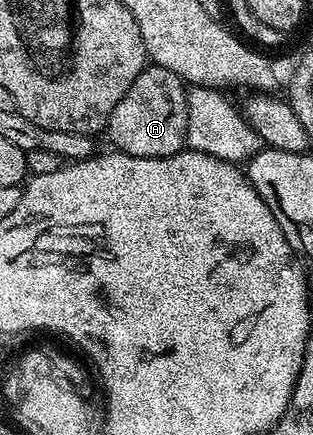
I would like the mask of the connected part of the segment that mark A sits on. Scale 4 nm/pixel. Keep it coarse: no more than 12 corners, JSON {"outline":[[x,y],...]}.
{"outline":[[145,66],[114,105],[106,136],[122,155],[185,150],[188,91]]}

